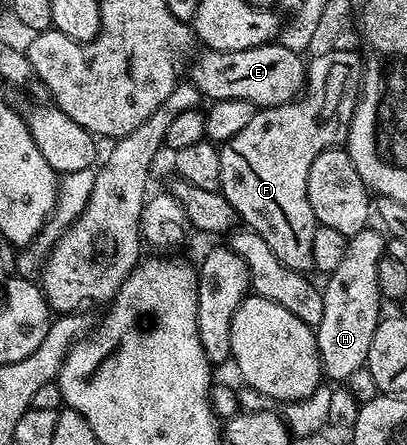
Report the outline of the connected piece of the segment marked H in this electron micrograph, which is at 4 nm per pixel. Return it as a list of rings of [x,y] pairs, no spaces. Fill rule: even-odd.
[[[367,227],[358,233],[349,236],[346,254],[342,257],[342,262],[336,270],[329,274],[329,279],[323,284],[321,295],[323,297],[323,315],[322,321],[316,328],[316,343],[319,346],[320,360],[323,372],[334,379],[346,381],[351,374],[358,370],[368,360],[370,343],[374,337],[374,329],[382,317],[380,312],[380,303],[382,296],[378,287],[377,263],[385,256],[387,250],[387,240],[381,230],[374,230],[374,227]]]

